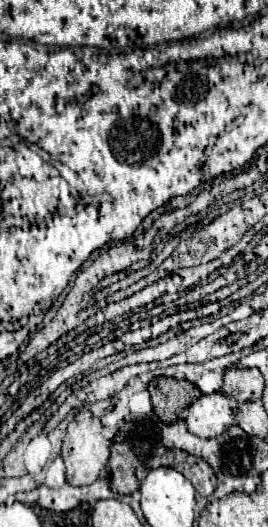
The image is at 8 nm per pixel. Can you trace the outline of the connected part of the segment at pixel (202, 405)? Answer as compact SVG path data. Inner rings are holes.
M221 392L201 396L187 408L187 430L199 438L217 438L235 424L233 400Z

